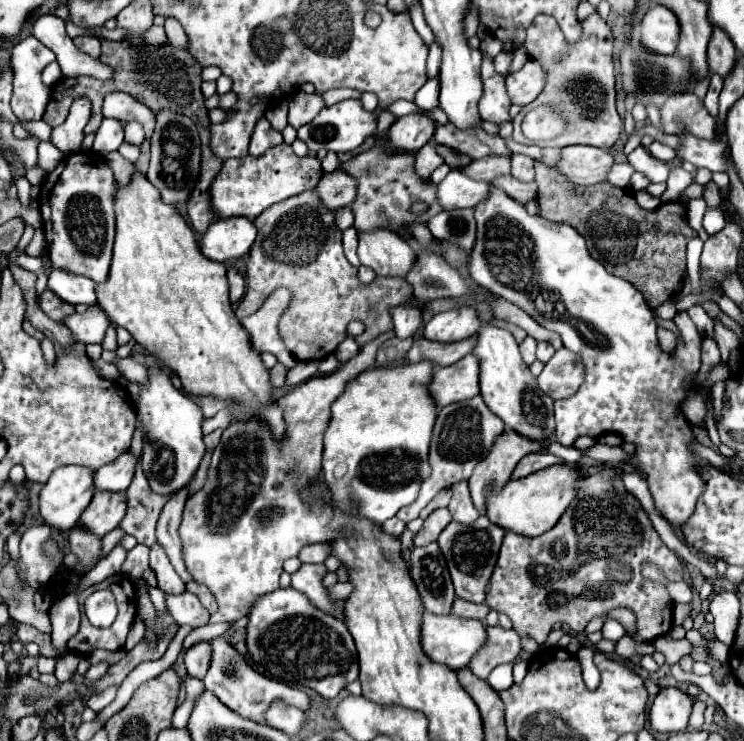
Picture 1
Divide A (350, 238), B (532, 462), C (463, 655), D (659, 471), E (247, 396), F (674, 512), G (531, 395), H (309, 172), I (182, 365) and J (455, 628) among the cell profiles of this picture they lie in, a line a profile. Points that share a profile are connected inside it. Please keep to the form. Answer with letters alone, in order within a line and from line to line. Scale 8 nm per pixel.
A
B
C J
D F
E I
G
H

